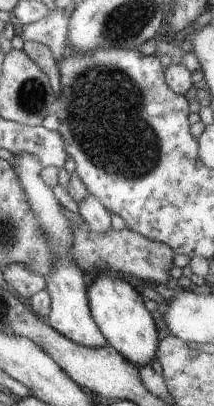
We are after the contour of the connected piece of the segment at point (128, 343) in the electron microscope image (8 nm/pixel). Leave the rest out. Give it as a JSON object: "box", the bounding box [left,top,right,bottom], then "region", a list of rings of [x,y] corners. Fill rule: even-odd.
{"box":[87,272,159,365],"region":[[[109,272],[94,274],[87,287],[91,315],[108,345],[136,365],[149,365],[156,359],[159,333],[152,313],[145,308],[145,299],[127,280]]]}

